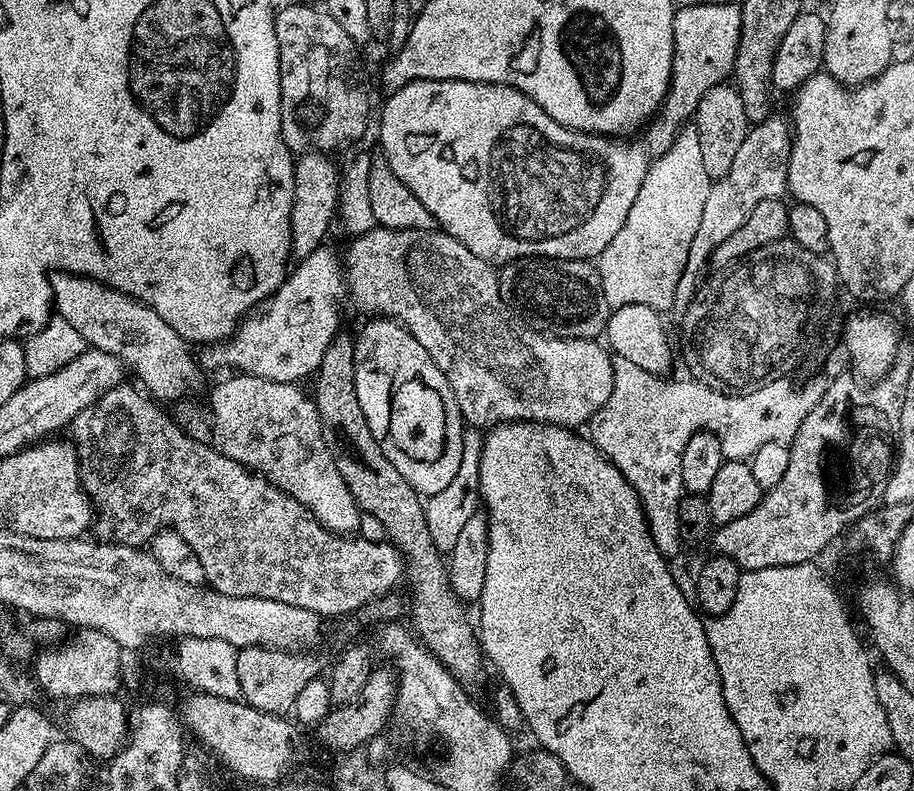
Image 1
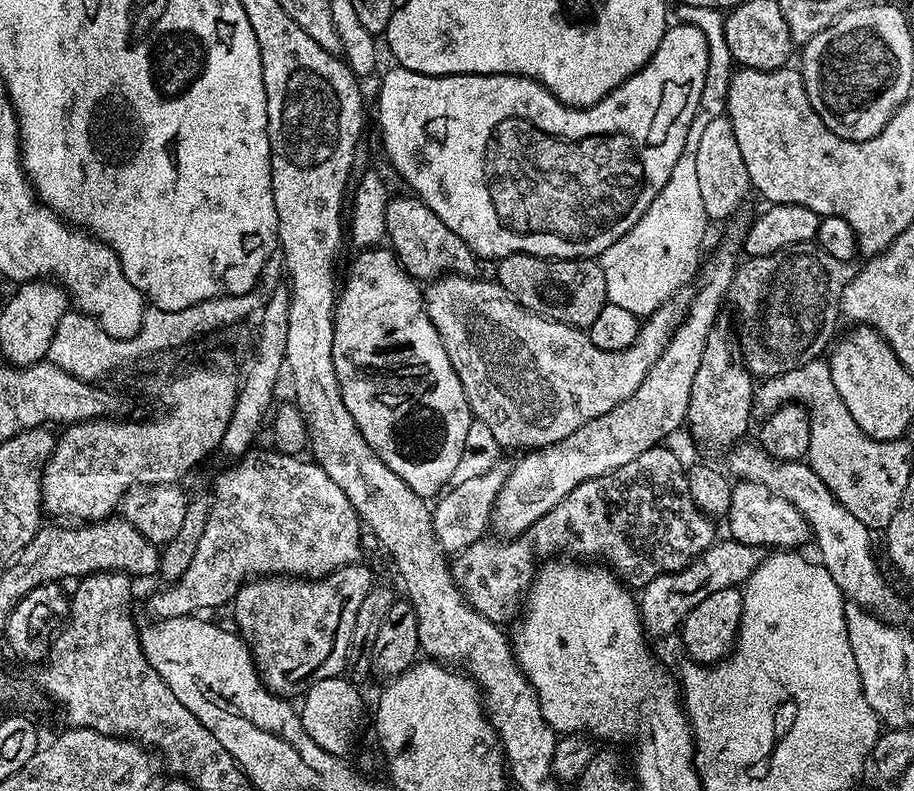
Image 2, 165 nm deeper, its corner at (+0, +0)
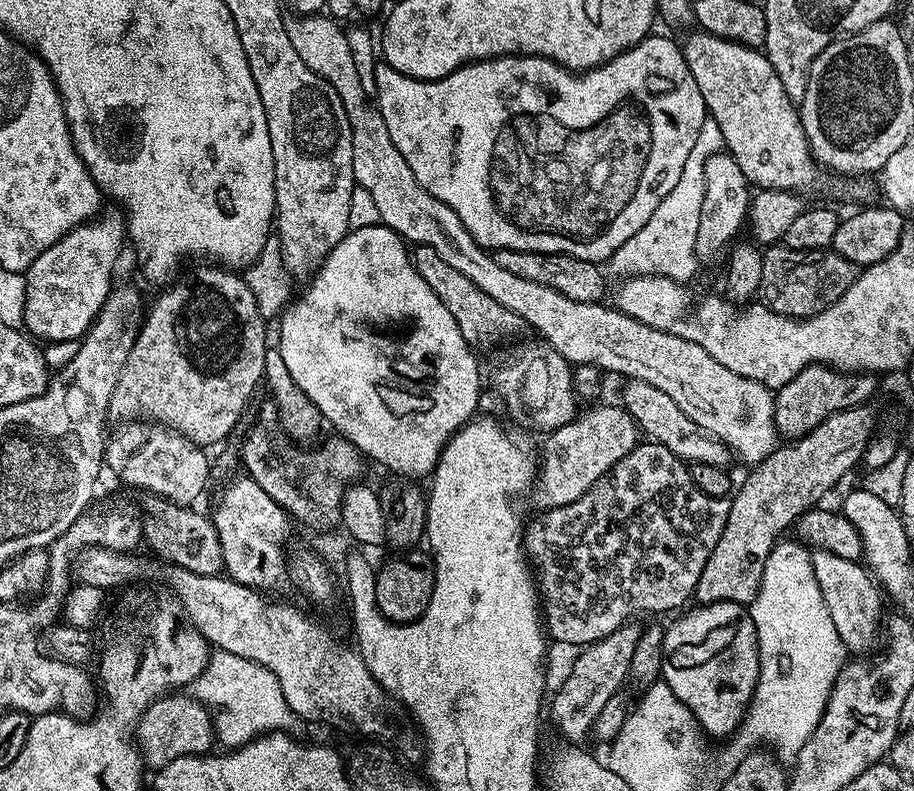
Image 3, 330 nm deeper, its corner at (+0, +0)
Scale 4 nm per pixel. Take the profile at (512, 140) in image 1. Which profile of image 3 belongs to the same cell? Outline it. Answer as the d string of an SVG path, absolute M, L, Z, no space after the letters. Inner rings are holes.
M650 34L630 50L618 53L615 58L606 61L598 68L590 68L581 72L571 68L563 68L563 66L548 60L545 56L517 54L514 56L495 56L493 60L477 60L471 64L465 64L463 68L454 70L449 76L443 76L440 80L415 80L413 76L402 74L391 68L389 64L380 62L376 66L374 103L382 114L382 122L386 122L386 130L390 130L390 139L394 142L394 146L398 146L398 154L402 154L402 158L406 158L406 166L410 166L410 170L414 170L414 178L418 178L420 185L430 194L434 194L434 198L438 198L438 202L450 206L450 210L454 210L454 214L458 214L458 218L462 218L462 226L466 226L466 230L470 230L470 234L480 243L481 248L485 250L509 248L510 250L530 250L531 252L560 252L563 256L573 256L593 262L608 262L611 261L612 256L618 250L618 246L622 246L622 242L634 238L634 234L638 234L638 230L642 230L642 226L646 226L650 214L654 214L654 210L658 210L658 202L662 202L662 198L666 198L666 194L670 194L670 190L674 190L674 185L678 183L678 178L682 174L682 166L686 166L686 157L690 155L690 150L694 147L694 142L698 138L698 130L702 130L702 122L706 118L702 90L698 90L698 82L694 82L694 74L690 74L690 66L684 57L683 47L677 41L675 44L674 41L667 40L664 36L656 35Z

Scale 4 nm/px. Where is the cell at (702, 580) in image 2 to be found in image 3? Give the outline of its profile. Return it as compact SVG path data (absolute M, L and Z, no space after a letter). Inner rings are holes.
M624 625L602 640L587 645L560 684L560 692L552 696L552 720L556 728L568 740L580 740L593 731L602 706L614 693L621 691L623 682L629 679L629 666L636 645L636 632Z

